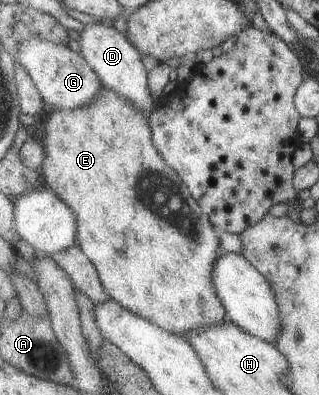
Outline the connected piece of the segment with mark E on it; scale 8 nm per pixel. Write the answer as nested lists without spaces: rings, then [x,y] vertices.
[[[102,87],[98,97],[90,103],[89,107],[76,110],[49,109],[45,116],[45,122],[46,133],[43,143],[47,151],[47,159],[41,171],[43,185],[54,190],[75,211],[79,219],[78,245],[90,261],[94,263],[109,297],[118,301],[120,305],[135,315],[148,319],[152,324],[158,325],[169,333],[184,336],[185,338],[191,331],[212,328],[230,320],[227,315],[228,311],[220,300],[213,281],[215,266],[222,253],[218,229],[211,223],[211,219],[204,212],[204,209],[200,207],[188,185],[184,183],[180,175],[166,162],[166,159],[156,148],[148,115],[142,114],[137,107],[131,105],[125,98],[117,95],[114,91]]]

